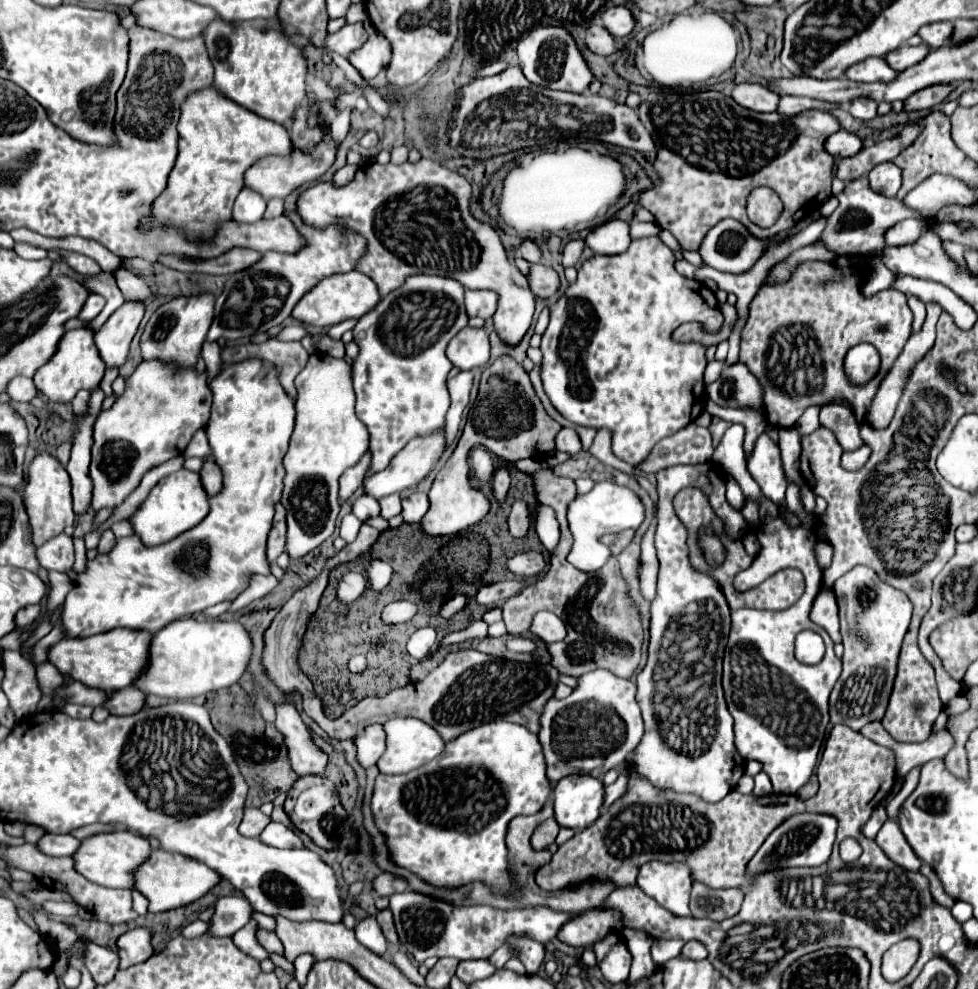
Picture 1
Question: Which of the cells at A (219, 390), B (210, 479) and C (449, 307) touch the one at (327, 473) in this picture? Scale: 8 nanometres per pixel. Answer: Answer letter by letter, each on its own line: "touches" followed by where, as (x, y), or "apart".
A: touches (287, 450)
B: apart
C: touches (354, 410)

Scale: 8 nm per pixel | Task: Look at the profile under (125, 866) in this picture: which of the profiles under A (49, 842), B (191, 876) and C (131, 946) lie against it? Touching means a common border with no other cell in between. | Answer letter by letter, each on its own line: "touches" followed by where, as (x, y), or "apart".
A: touches (76, 849)
B: touches (137, 867)
C: apart

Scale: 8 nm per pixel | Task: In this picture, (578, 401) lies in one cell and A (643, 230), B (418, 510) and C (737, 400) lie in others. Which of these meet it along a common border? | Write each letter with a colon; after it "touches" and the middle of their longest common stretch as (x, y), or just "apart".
A: touches (645, 236)
B: apart
C: touches (705, 392)

